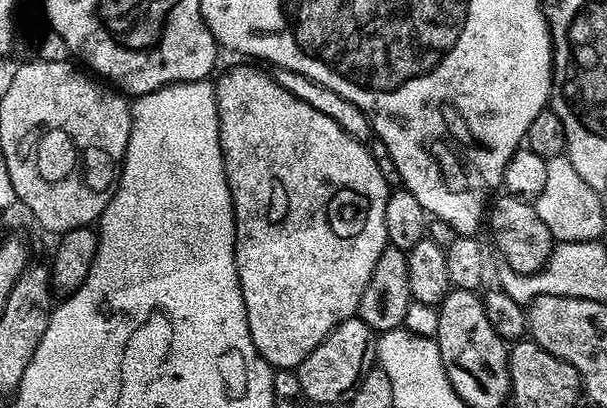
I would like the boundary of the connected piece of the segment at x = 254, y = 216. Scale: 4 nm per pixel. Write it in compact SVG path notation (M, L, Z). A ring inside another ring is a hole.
M230 67L214 83L214 104L218 110L218 136L222 160L226 166L226 180L234 206L234 256L240 289L244 297L244 305L248 313L248 329L256 349L266 362L274 369L296 369L320 345L320 341L328 338L345 319L357 316L358 306L364 297L364 289L368 289L368 280L372 277L372 269L376 269L376 261L380 261L380 253L388 245L386 226L384 225L384 209L391 193L386 186L384 173L380 173L380 165L372 157L369 146L356 141L332 117L324 117L317 109L312 109L300 97L292 97L288 89L284 89L273 74L261 71L258 67Z

